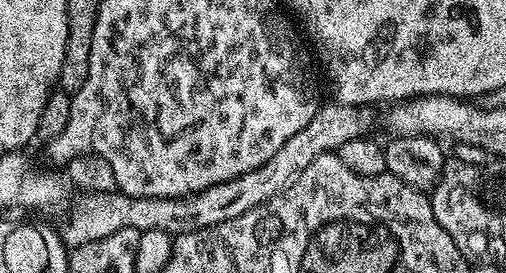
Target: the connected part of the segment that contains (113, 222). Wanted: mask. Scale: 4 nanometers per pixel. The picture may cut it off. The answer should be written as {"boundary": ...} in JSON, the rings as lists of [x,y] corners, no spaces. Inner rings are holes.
{"boundary":[[[324,102],[313,121],[309,121],[305,129],[293,133],[293,137],[289,137],[289,141],[285,141],[285,145],[281,145],[281,149],[277,149],[277,153],[269,157],[265,165],[204,191],[181,197],[133,197],[118,189],[109,193],[80,194],[79,200],[70,204],[71,212],[63,227],[58,228],[59,238],[64,247],[74,249],[89,245],[89,241],[101,241],[101,237],[109,237],[120,229],[137,229],[139,232],[161,229],[161,233],[174,237],[193,233],[197,229],[209,229],[213,225],[221,225],[221,221],[233,221],[249,213],[249,209],[268,203],[277,193],[281,193],[302,171],[309,169],[317,157],[338,152],[345,141],[362,139],[370,132],[367,130],[375,123],[375,115],[371,112],[374,110],[370,106],[354,107],[348,103],[330,102]]]}

